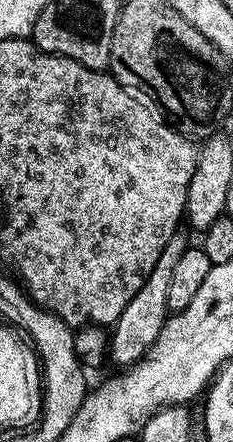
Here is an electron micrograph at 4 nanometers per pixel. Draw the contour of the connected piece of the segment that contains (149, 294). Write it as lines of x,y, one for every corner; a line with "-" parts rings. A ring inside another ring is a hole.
176,233
164,245
164,253
160,253
160,261
152,265
152,273
148,273
148,281
136,289
136,297
124,305
124,313
112,324
112,330
108,335
108,359
109,362
119,363
119,368
125,369
137,359
141,359
146,354
151,345
160,335
160,329
166,324
168,312
166,305
168,303
168,284
172,281
172,273
176,269
176,261
186,252
188,240
182,236
182,233

